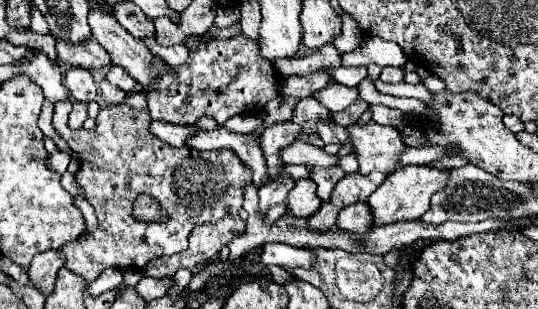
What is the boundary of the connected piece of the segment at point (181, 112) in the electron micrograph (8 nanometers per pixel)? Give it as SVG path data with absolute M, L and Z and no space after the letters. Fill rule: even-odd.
M244 34L228 40L204 42L190 52L186 66L172 68L166 64L166 68L172 72L162 72L154 84L142 86L142 92L146 94L150 116L172 124L194 124L202 116L210 116L224 126L228 118L242 112L262 114L266 104L278 96L280 88L280 76L274 64L262 60L262 56L258 56L258 46Z

